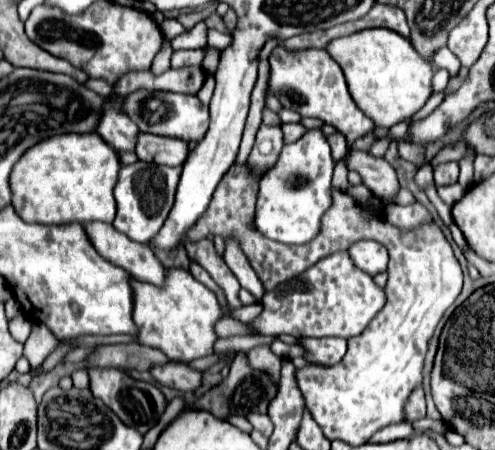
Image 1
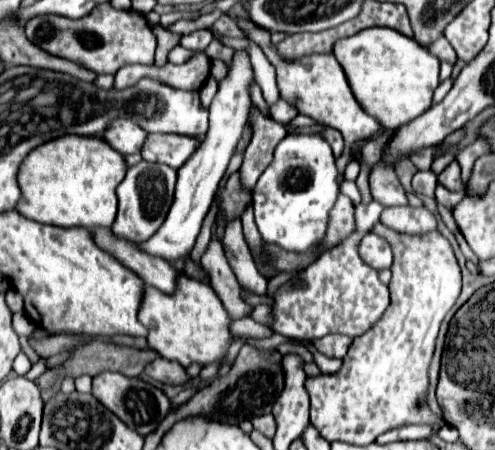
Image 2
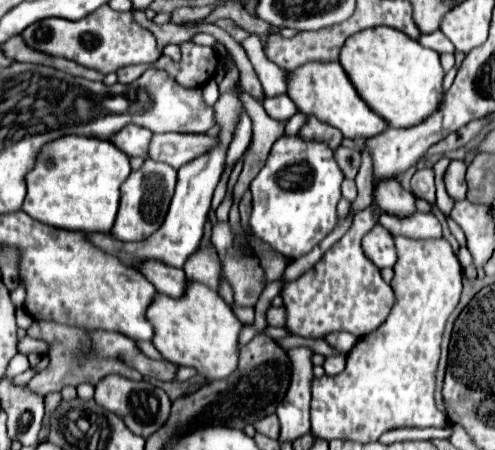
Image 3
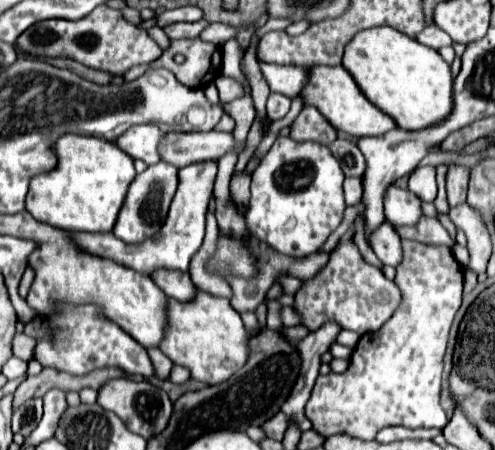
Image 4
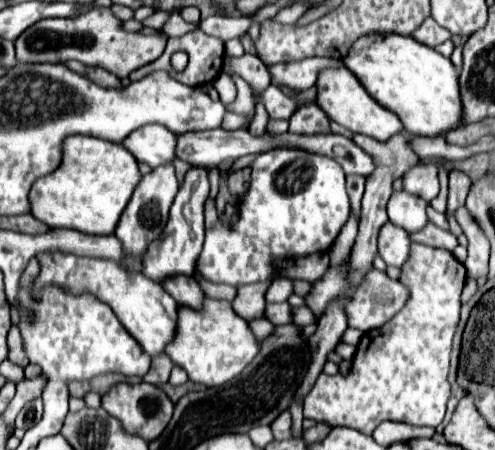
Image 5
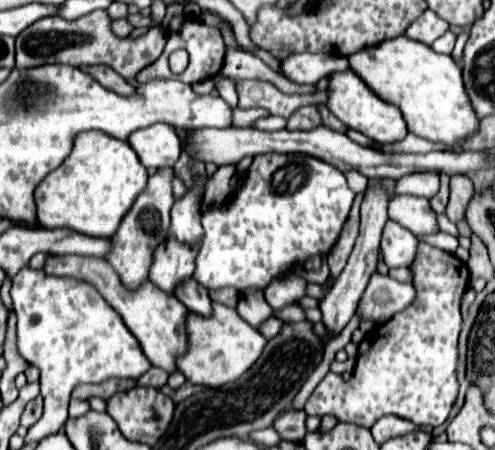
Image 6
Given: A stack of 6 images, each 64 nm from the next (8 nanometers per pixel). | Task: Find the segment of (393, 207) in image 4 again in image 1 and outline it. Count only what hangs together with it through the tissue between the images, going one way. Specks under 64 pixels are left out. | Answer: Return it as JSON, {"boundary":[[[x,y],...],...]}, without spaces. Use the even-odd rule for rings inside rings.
{"boundary":[[[352,150],[346,158],[346,168],[354,170],[362,176],[364,184],[372,190],[374,196],[380,198],[390,198],[398,192],[400,184],[396,178],[394,168],[384,160],[384,158],[376,158],[370,152],[360,152],[360,150]]]}

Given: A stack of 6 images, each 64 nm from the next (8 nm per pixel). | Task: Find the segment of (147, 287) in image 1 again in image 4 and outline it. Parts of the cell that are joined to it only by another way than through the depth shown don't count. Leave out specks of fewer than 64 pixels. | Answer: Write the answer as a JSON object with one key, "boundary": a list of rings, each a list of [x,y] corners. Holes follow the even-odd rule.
{"boundary":[[[200,290],[200,296],[192,304],[180,304],[168,298],[168,328],[164,330],[164,340],[160,350],[180,366],[192,372],[194,380],[208,386],[228,380],[236,370],[240,370],[248,358],[250,334],[244,328],[240,314],[232,308],[228,298],[218,298]]]}

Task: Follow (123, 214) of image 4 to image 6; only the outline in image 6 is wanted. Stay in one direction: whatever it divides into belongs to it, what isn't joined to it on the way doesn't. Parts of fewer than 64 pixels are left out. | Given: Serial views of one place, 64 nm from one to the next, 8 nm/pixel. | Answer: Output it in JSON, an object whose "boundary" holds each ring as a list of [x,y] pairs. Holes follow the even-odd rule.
{"boundary":[[[160,168],[154,176],[150,176],[144,192],[140,192],[140,196],[136,198],[132,212],[124,216],[120,228],[116,230],[116,236],[112,236],[112,252],[106,256],[106,260],[120,274],[126,288],[138,288],[144,280],[148,280],[154,248],[166,240],[168,226],[170,226],[170,208],[174,204],[172,180],[174,180],[172,168]]]}

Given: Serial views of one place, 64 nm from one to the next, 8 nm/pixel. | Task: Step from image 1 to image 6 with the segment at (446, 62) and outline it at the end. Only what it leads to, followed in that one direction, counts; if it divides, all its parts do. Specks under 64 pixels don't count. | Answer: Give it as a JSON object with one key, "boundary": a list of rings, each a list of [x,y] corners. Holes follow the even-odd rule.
{"boundary":[[[426,10],[426,12],[406,30],[406,36],[430,46],[434,40],[438,40],[440,36],[444,36],[448,30],[450,30],[450,26],[448,26],[442,18],[438,18],[432,10]]]}

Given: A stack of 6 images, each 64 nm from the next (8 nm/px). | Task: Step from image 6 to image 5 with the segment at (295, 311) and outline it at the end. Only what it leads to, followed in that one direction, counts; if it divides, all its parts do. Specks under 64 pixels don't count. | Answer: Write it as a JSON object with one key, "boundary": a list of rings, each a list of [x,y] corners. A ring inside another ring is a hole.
{"boundary":[[[284,302],[284,304],[266,304],[266,318],[274,324],[274,326],[280,326],[280,324],[290,324],[292,322],[292,316],[290,316],[290,304]]]}

